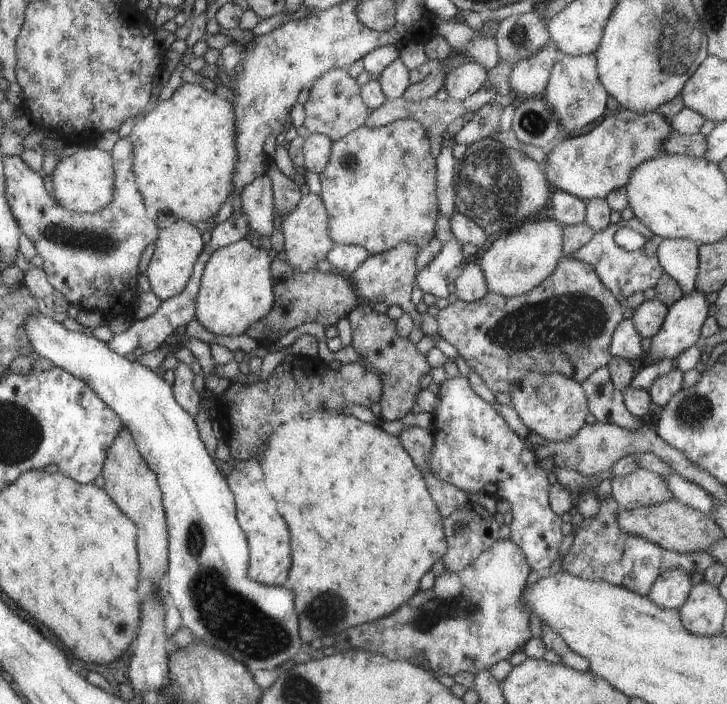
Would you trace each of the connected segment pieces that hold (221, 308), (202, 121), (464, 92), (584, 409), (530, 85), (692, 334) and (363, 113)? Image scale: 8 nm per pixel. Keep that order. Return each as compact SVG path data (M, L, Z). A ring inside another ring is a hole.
M250 236L220 247L205 263L195 301L194 315L205 330L225 336L243 335L250 324L262 319L274 306L269 256L249 244Z
M182 82L173 94L159 102L151 111L144 114L130 130L132 140L133 171L146 204L151 220L160 229L169 227L179 219L197 222L215 216L219 206L227 200L231 192L232 176L235 174L236 130L233 130L233 108L229 102L221 100L217 94L203 90L201 85Z
M475 61L462 63L451 69L444 78L444 89L449 99L460 101L478 91L486 82L486 71L486 68Z
M530 372L517 383L512 383L508 394L510 406L528 432L538 434L547 443L569 439L585 424L585 416L589 410L586 393L578 381L562 374Z
M549 38L545 45L528 57L519 59L512 68L508 83L511 94L522 98L541 96L550 78L550 70L558 59L558 48Z
M697 289L682 294L663 319L661 330L653 335L649 356L657 359L675 359L678 354L699 340L699 330L709 314L709 306L702 292Z
M331 67L311 83L307 100L302 104L304 117L302 125L307 133L321 133L336 141L364 124L371 110L365 106L360 95L360 86L347 73L346 67Z

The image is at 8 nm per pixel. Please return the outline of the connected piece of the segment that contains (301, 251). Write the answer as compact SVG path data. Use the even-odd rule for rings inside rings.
M310 192L301 195L295 208L281 217L279 226L284 236L282 252L286 261L302 273L313 268L334 248L335 242L330 239L328 232L328 212L319 195Z

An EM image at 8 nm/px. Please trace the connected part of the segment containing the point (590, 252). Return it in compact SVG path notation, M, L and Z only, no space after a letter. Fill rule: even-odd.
M634 216L628 220L621 219L615 224L609 223L603 230L595 231L593 236L581 248L568 254L567 257L593 265L602 283L622 302L634 292L643 292L646 288L654 288L655 283L664 273L657 257L657 248L661 244L662 239L662 237L652 233L642 221ZM624 226L631 228L631 230L634 230L637 234L641 234L645 238L646 242L642 248L639 248L639 250L625 251L615 244L613 234Z

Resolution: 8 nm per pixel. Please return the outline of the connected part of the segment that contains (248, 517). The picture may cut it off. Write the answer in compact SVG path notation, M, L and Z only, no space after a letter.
M258 460L231 462L227 484L234 493L238 523L246 533L249 545L248 576L258 583L281 586L288 575L291 564L290 536L285 520L277 514L273 494L266 488L265 476Z

